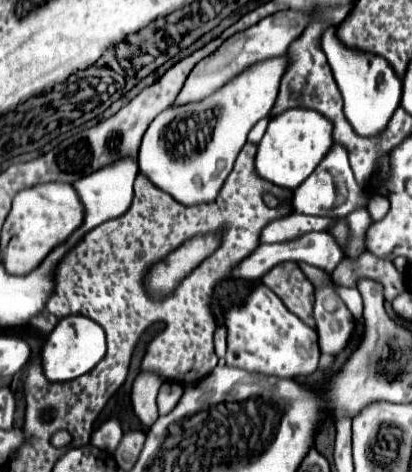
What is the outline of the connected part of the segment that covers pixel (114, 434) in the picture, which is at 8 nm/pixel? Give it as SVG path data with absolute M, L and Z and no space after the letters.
M113 417L113 419L105 421L105 423L93 433L91 443L93 443L95 447L99 447L99 449L115 451L115 447L117 447L119 441L121 441L121 435L123 435L121 425L119 425L119 421Z

